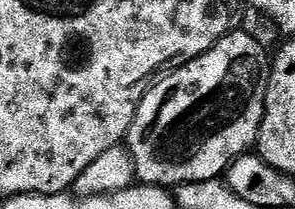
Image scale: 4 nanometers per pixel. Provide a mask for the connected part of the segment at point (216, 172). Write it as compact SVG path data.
M235 29L200 57L188 61L164 77L140 101L124 143L134 163L137 182L152 187L173 189L181 183L208 181L225 176L226 170L247 154L258 142L258 130L266 108L266 90L270 84L271 56L241 29Z

